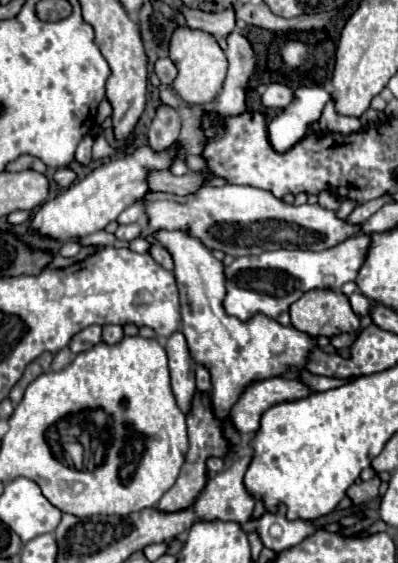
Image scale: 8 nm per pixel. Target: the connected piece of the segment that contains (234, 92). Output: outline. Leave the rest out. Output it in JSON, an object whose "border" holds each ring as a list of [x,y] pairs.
{"border":[[[232,32],[228,36],[228,76],[222,90],[218,92],[218,110],[224,116],[240,114],[246,110],[246,88],[250,76],[256,72],[256,56],[250,42],[240,34]]]}

